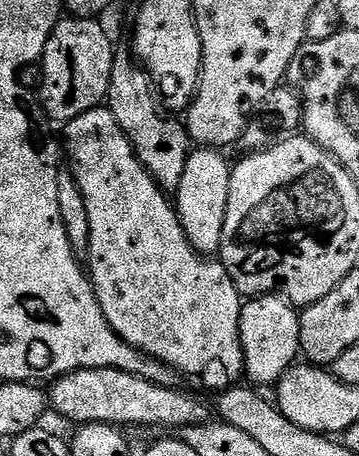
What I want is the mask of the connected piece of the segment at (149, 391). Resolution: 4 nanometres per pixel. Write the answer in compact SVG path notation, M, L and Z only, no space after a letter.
M83 368L59 377L49 391L49 403L55 410L74 424L111 424L125 426L172 426L177 430L205 424L209 421L207 408L178 388L160 387L146 382L140 376L116 368Z

